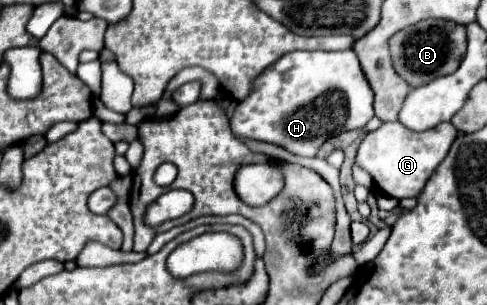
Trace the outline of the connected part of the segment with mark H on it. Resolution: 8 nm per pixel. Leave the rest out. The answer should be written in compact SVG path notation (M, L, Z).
M352 48L340 52L324 52L324 50L288 52L280 60L276 60L276 64L268 66L262 74L256 76L250 94L234 108L234 114L230 118L230 128L232 134L238 138L270 142L298 156L316 156L318 148L328 138L346 130L364 128L368 120L374 116L372 102L374 102L374 92Z

